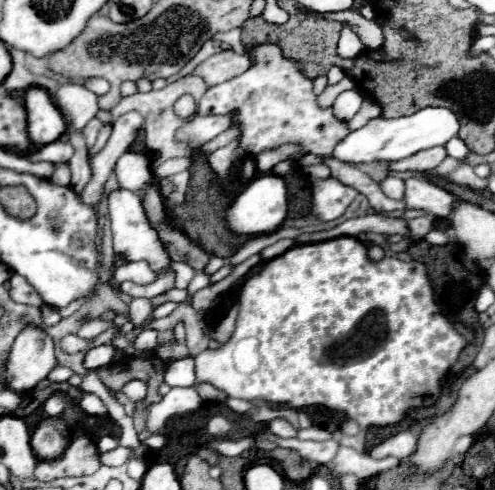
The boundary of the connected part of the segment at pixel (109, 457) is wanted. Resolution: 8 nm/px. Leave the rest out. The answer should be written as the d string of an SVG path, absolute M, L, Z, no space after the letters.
M117 447L113 451L107 451L107 453L101 453L101 461L103 465L111 465L111 467L119 467L123 465L125 461L129 461L133 457L133 451L129 447Z

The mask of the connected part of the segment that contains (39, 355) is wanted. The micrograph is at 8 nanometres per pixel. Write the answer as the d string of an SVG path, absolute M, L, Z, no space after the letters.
M25 325L17 335L5 367L5 381L15 391L27 391L57 367L55 343L37 325Z

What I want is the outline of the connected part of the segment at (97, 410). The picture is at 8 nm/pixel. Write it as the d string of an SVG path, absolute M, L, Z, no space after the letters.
M83 393L81 401L79 401L81 409L89 415L99 415L99 417L109 417L107 413L107 407L103 405L103 401L97 397L97 395L91 395L91 393Z

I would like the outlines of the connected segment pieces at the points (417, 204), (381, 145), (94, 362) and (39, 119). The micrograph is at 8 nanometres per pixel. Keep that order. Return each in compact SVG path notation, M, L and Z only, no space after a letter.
M409 177L405 179L405 197L403 203L407 209L423 209L431 213L433 217L449 217L453 209L457 209L457 197L451 195L449 191L441 189L439 185L419 179L419 177Z
M425 107L409 117L397 117L397 119L385 119L375 117L367 125L351 131L343 141L337 143L333 149L333 157L343 163L371 163L371 161L399 161L405 157L415 155L417 151L445 145L451 137L457 137L459 131L459 117L445 109L445 107Z
M99 345L95 349L89 349L85 353L85 359L83 359L83 365L85 369L99 369L99 367L107 367L113 357L119 357L119 353L111 347L111 345Z
M39 87L27 89L25 109L27 109L27 133L33 145L43 147L47 143L57 141L65 133L67 123L45 89Z

